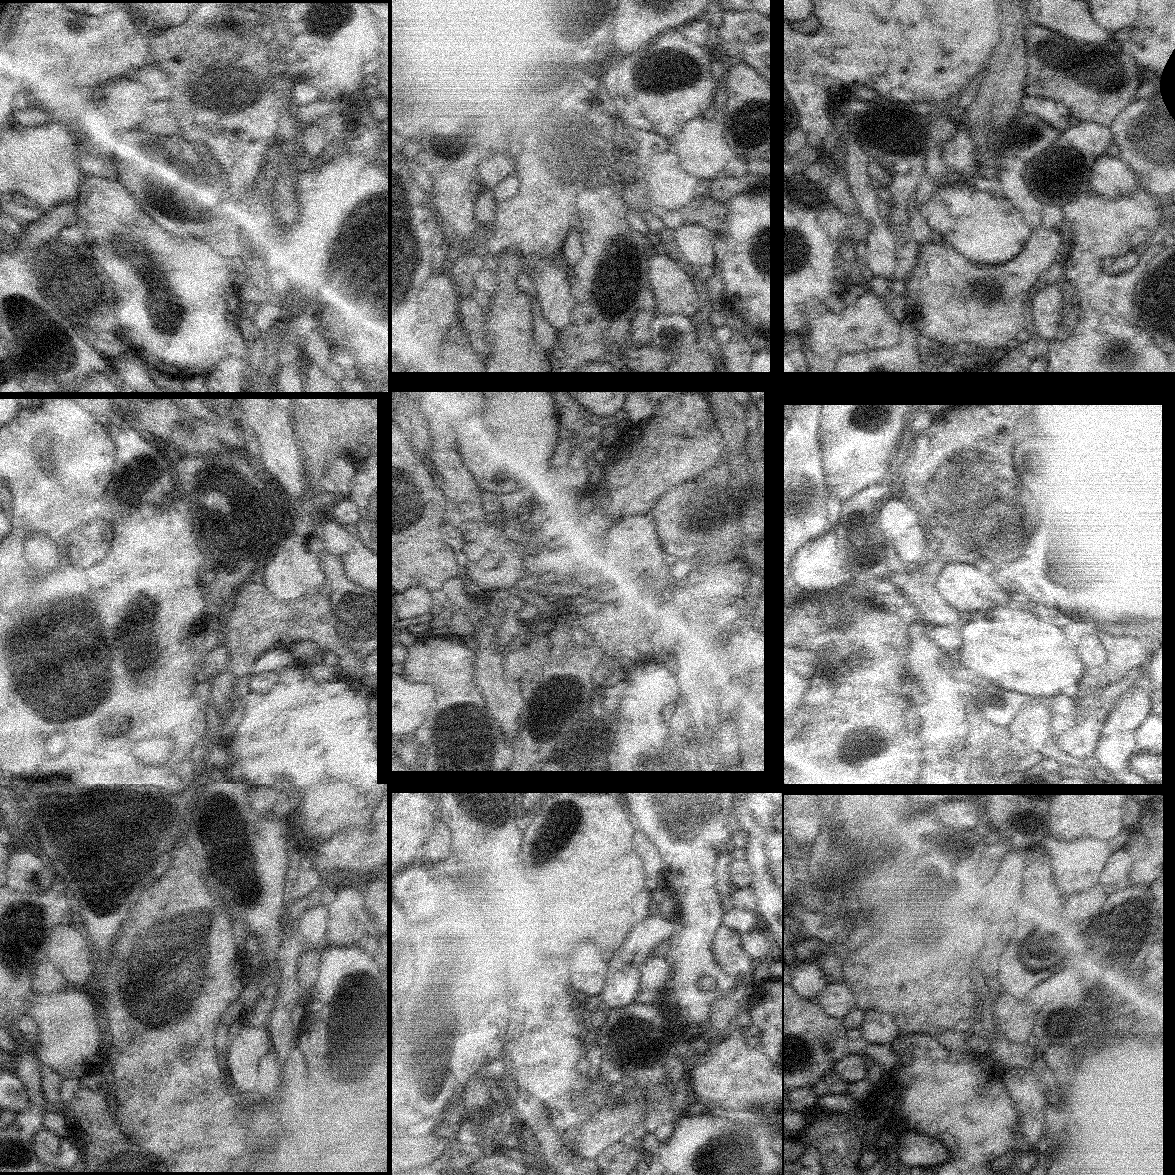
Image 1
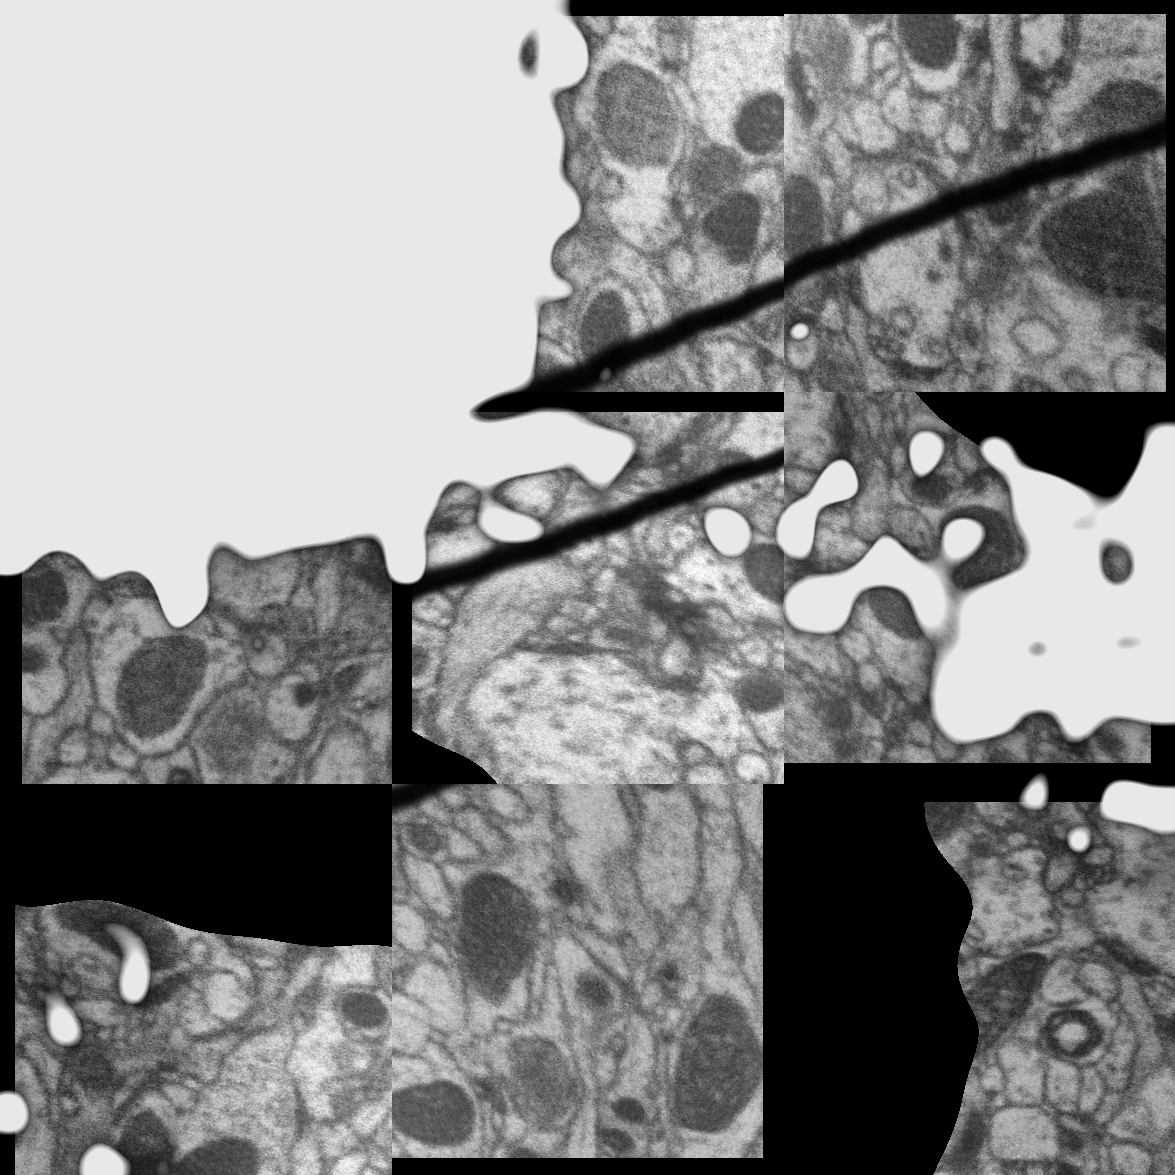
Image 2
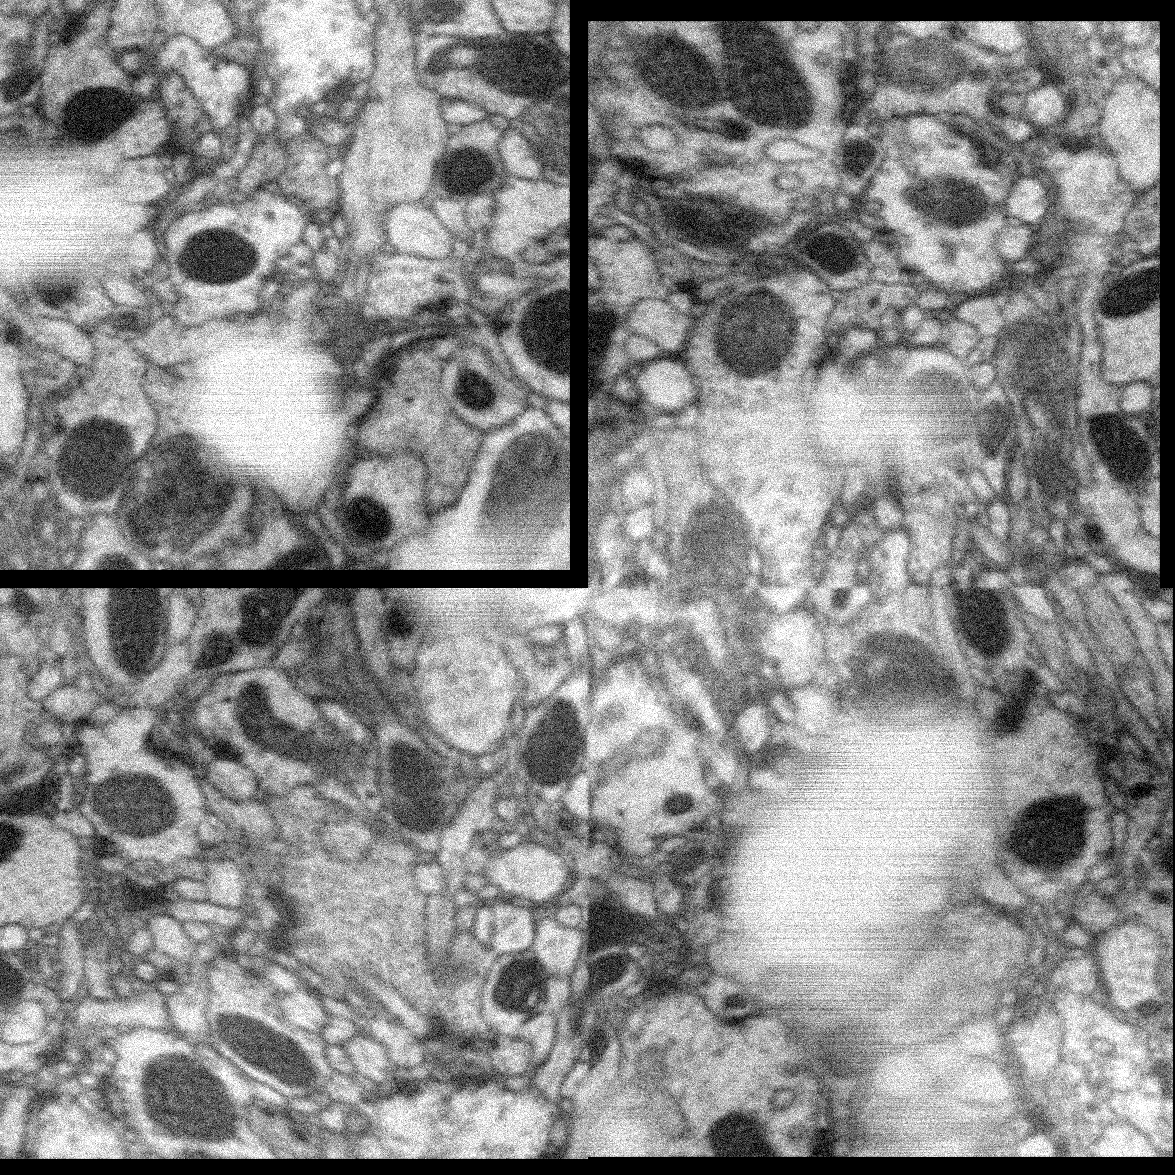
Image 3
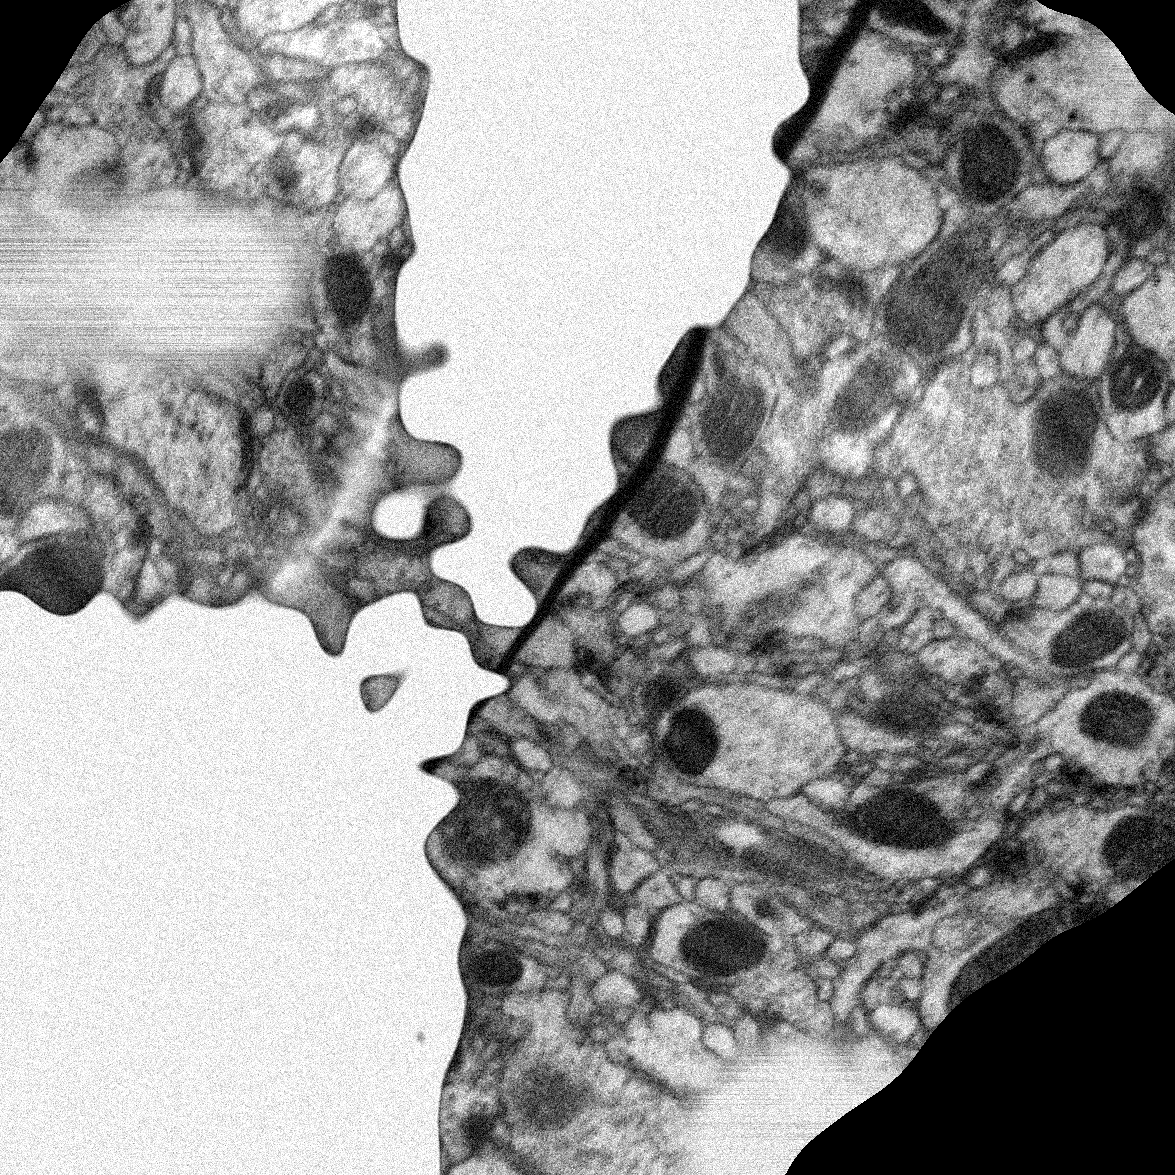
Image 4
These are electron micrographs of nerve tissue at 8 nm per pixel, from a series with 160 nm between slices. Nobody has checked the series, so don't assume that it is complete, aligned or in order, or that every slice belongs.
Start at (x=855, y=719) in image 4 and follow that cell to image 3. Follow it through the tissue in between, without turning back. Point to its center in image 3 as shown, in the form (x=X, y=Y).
(x=70, y=954)

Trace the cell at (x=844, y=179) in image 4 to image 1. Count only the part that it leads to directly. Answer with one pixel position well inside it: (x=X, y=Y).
(x=1012, y=647)

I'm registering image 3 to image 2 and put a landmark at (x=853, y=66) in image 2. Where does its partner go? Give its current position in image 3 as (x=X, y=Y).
(x=1008, y=357)

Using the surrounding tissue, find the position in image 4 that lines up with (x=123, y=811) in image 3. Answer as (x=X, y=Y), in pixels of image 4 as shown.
(x=771, y=618)

